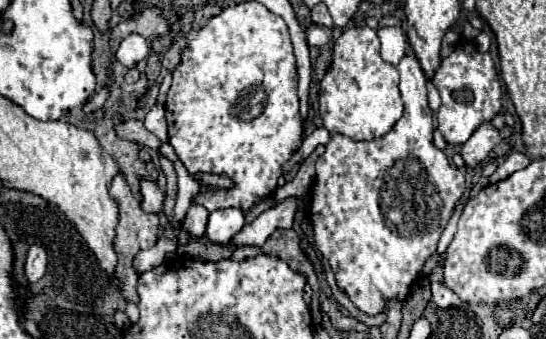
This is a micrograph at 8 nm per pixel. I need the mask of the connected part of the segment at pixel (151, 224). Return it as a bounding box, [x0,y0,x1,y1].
[109,175,159,303]

